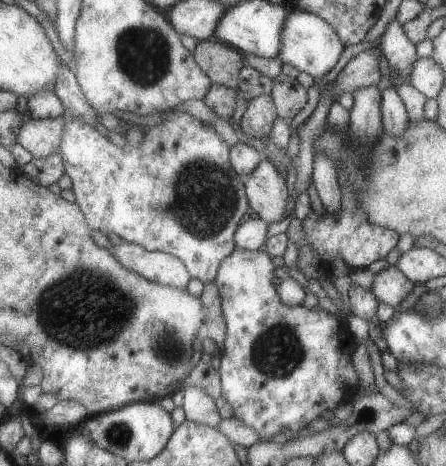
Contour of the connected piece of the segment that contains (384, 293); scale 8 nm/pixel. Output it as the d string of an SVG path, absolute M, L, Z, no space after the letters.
M396 265L375 274L372 292L379 302L386 303L398 308L400 302L410 294L415 287L415 283L406 278Z

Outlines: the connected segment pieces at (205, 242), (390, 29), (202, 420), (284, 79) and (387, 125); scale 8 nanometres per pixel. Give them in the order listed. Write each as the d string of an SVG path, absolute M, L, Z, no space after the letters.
M168 110L164 114L164 122L158 124L158 126L149 126L148 132L143 134L144 140L142 140L140 146L136 146L135 148L127 142L124 148L119 149L110 139L98 134L94 126L82 124L82 120L78 120L78 118L70 116L70 114L65 114L64 118L64 136L62 136L62 142L60 142L59 153L64 158L64 170L66 170L66 174L72 181L71 189L75 196L75 203L84 213L89 228L91 230L100 230L102 233L112 232L120 236L120 238L125 238L127 241L143 246L149 251L162 251L172 254L172 256L176 256L176 258L180 258L184 262L186 268L188 268L188 272L190 272L191 278L198 278L204 284L213 282L217 277L222 260L226 256L230 256L234 252L234 249L236 249L234 234L238 230L242 216L250 211L244 179L238 176L238 173L232 168L232 163L230 162L229 154L231 148L222 139L220 134L216 132L214 127L208 123L204 124L200 119L186 112L172 112Z
M394 19L386 26L385 32L382 34L381 45L378 47L382 48L391 69L396 72L396 76L400 76L409 83L410 74L412 74L419 56L416 52L416 44L406 36L400 22Z
M185 388L183 391L184 403L181 407L184 409L185 419L217 429L221 418L215 400L202 388Z
M280 73L273 80L272 100L277 114L289 122L298 115L308 101L307 89L294 77Z
M389 87L382 92L382 122L388 136L400 136L410 122L408 111L398 92Z

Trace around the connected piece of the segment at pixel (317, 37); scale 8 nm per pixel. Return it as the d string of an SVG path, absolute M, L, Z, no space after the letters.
M299 11L286 16L280 34L278 58L283 63L296 67L299 72L306 72L319 81L336 66L344 48L345 45L330 24L311 12Z

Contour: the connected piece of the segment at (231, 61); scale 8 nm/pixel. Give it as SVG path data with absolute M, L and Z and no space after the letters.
M212 38L199 41L193 54L198 66L213 84L237 89L239 74L245 65L239 50Z

